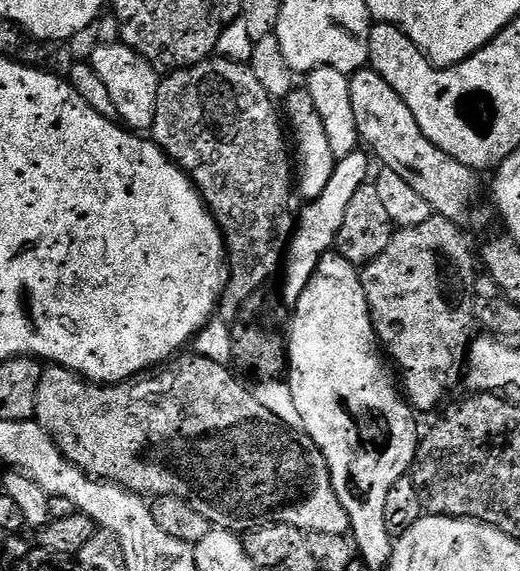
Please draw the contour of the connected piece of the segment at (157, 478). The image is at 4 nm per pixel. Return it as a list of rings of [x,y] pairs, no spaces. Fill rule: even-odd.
[[[184,352],[173,357],[163,368],[157,369],[147,376],[115,384],[93,384],[75,374],[74,371],[67,370],[65,366],[52,364],[44,369],[42,380],[38,384],[35,421],[48,431],[49,437],[56,442],[57,448],[91,479],[122,486],[136,496],[147,496],[149,499],[171,494],[185,498],[187,502],[191,502],[199,514],[204,514],[213,524],[231,524],[233,527],[240,526],[243,522],[279,524],[293,526],[296,530],[307,532],[309,535],[316,534],[316,536],[338,536],[349,533],[348,513],[346,508],[342,508],[342,504],[334,492],[330,468],[320,449],[313,444],[311,438],[301,436],[299,433],[296,435],[294,431],[287,430],[271,414],[272,410],[269,407],[260,405],[251,391],[248,392],[236,379],[232,378],[230,370],[227,365],[216,363],[214,360],[207,359],[206,356]]]

